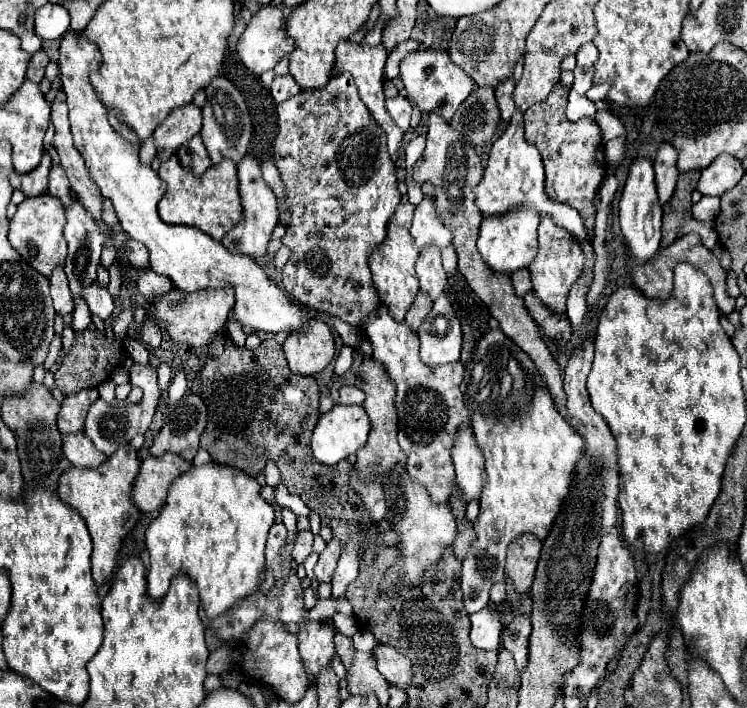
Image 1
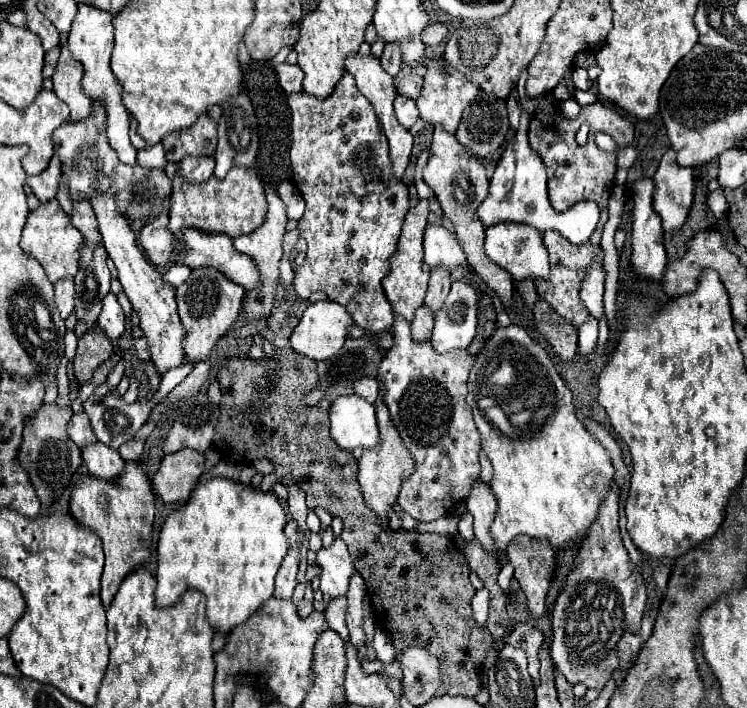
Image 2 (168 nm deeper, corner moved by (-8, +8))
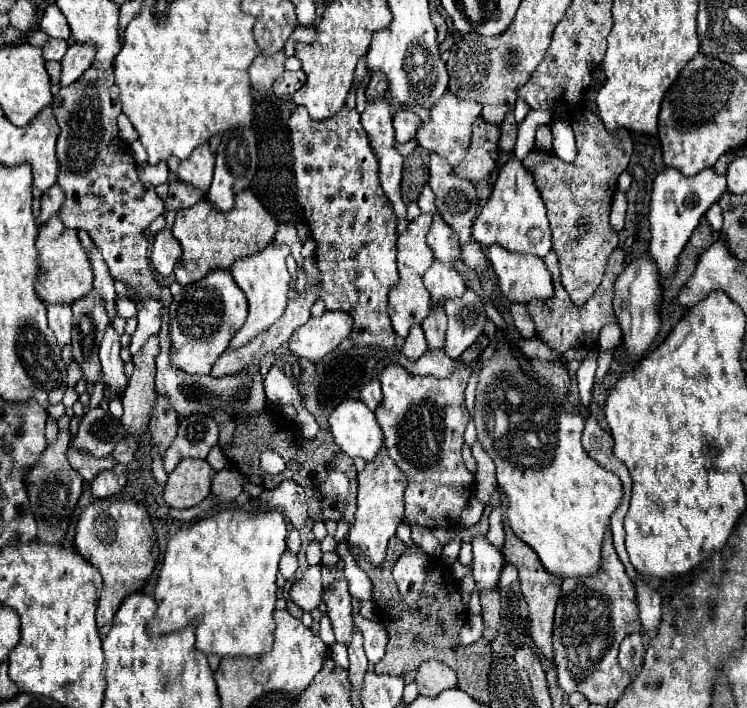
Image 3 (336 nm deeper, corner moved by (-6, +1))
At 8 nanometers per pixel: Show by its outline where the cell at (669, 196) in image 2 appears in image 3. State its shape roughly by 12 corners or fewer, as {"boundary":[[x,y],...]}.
{"boundary":[[677,169],[655,177],[649,257],[661,283],[725,175]]}

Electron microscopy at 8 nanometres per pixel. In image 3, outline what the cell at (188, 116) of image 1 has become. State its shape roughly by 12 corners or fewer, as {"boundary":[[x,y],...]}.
{"boundary":[[201,145],[185,161],[169,157],[169,171],[201,193],[209,191],[215,155]]}

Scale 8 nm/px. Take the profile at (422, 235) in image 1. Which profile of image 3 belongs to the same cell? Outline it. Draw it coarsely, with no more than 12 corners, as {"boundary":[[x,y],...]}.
{"boundary":[[441,261],[423,275],[437,305],[465,293],[461,273]]}

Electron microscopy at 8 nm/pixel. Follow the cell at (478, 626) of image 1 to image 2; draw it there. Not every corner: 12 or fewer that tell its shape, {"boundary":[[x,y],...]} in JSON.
{"boundary":[[477,590],[471,608],[479,626],[487,626],[489,590]]}

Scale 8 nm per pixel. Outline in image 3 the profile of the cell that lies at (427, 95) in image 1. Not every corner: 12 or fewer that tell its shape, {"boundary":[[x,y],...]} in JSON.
{"boundary":[[445,93],[417,143],[457,167],[481,105]]}

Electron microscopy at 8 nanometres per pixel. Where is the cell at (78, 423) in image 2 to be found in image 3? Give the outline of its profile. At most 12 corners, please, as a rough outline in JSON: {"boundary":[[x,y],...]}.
{"boundary":[[69,447],[69,463],[91,485],[115,459],[95,459]]}

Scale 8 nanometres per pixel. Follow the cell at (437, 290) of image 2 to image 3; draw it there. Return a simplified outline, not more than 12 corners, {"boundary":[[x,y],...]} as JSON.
{"boundary":[[441,307],[421,323],[427,349],[443,349],[447,317]]}

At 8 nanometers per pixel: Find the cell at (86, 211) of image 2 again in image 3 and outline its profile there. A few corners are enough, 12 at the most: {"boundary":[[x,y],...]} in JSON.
{"boundary":[[91,251],[95,289],[105,301],[109,319],[117,317],[117,293],[101,251]]}

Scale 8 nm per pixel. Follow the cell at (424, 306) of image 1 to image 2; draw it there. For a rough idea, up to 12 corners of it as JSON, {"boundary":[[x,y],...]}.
{"boundary":[[423,304],[411,322],[413,340],[431,338],[433,314]]}

